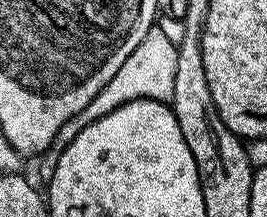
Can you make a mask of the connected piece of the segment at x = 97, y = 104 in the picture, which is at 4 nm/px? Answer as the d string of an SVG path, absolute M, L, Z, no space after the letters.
M161 27L150 29L148 35L144 35L144 39L140 39L136 51L132 51L132 55L128 55L128 59L124 59L120 71L116 71L116 75L112 75L112 79L108 79L108 83L104 83L100 95L96 95L96 99L92 99L92 103L88 103L88 107L84 107L84 111L72 115L72 119L68 119L68 123L64 123L64 127L60 127L60 131L56 131L56 139L52 139L52 143L48 143L46 153L56 159L64 151L64 147L68 147L68 143L72 143L72 139L76 139L76 135L80 135L80 131L84 131L84 127L96 123L96 119L104 119L104 115L108 115L108 111L116 111L116 107L124 107L124 103L132 103L140 99L173 102L177 54L178 47L175 38L170 38Z

